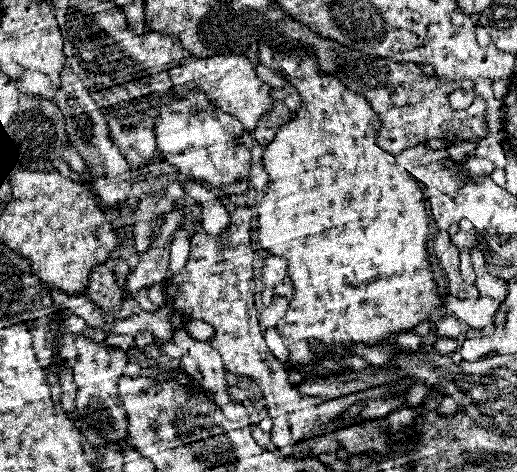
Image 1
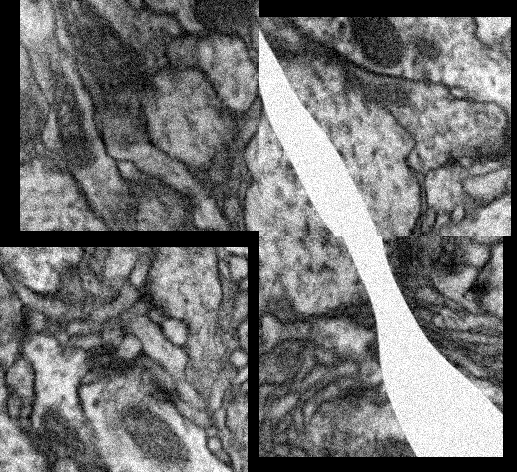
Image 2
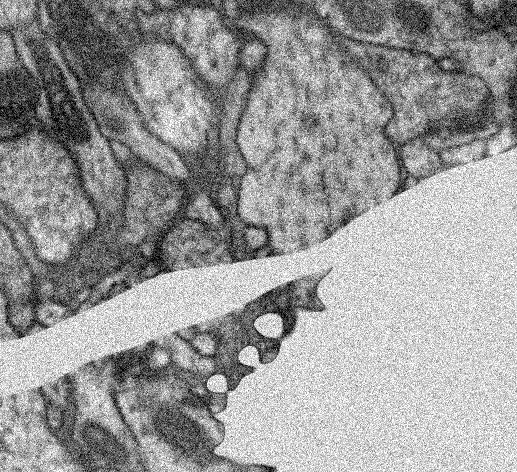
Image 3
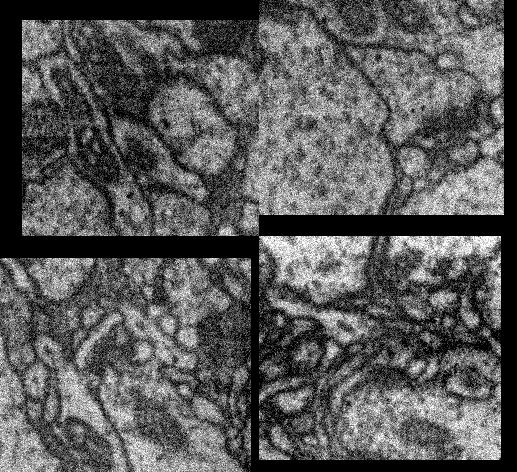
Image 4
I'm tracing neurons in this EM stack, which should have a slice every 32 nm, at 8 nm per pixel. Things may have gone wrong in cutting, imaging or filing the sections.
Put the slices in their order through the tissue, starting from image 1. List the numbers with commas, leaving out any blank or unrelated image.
1, 2, 3, 4

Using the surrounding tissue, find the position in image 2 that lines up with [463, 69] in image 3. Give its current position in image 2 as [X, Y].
[477, 96]

